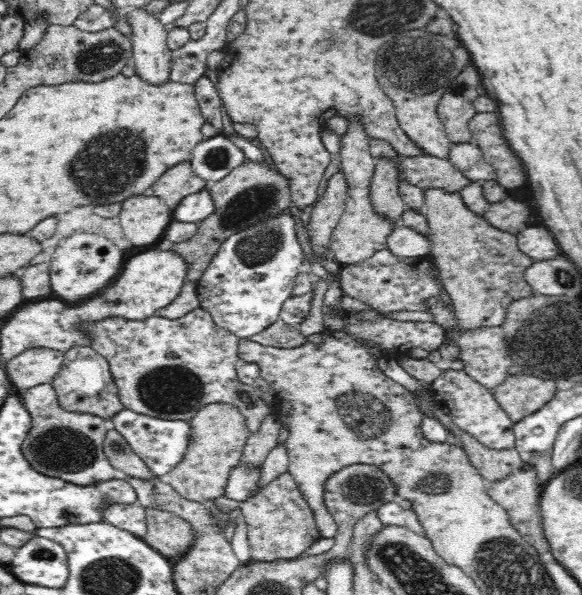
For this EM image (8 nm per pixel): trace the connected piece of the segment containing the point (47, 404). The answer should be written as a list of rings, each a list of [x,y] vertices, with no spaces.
[[[51,384],[22,391],[22,400],[32,416],[31,432],[28,432],[28,439],[24,441],[22,450],[24,458],[36,471],[82,487],[96,481],[124,479],[124,473],[112,467],[103,451],[106,433],[115,429],[111,420],[94,416],[92,413],[64,410]]]

